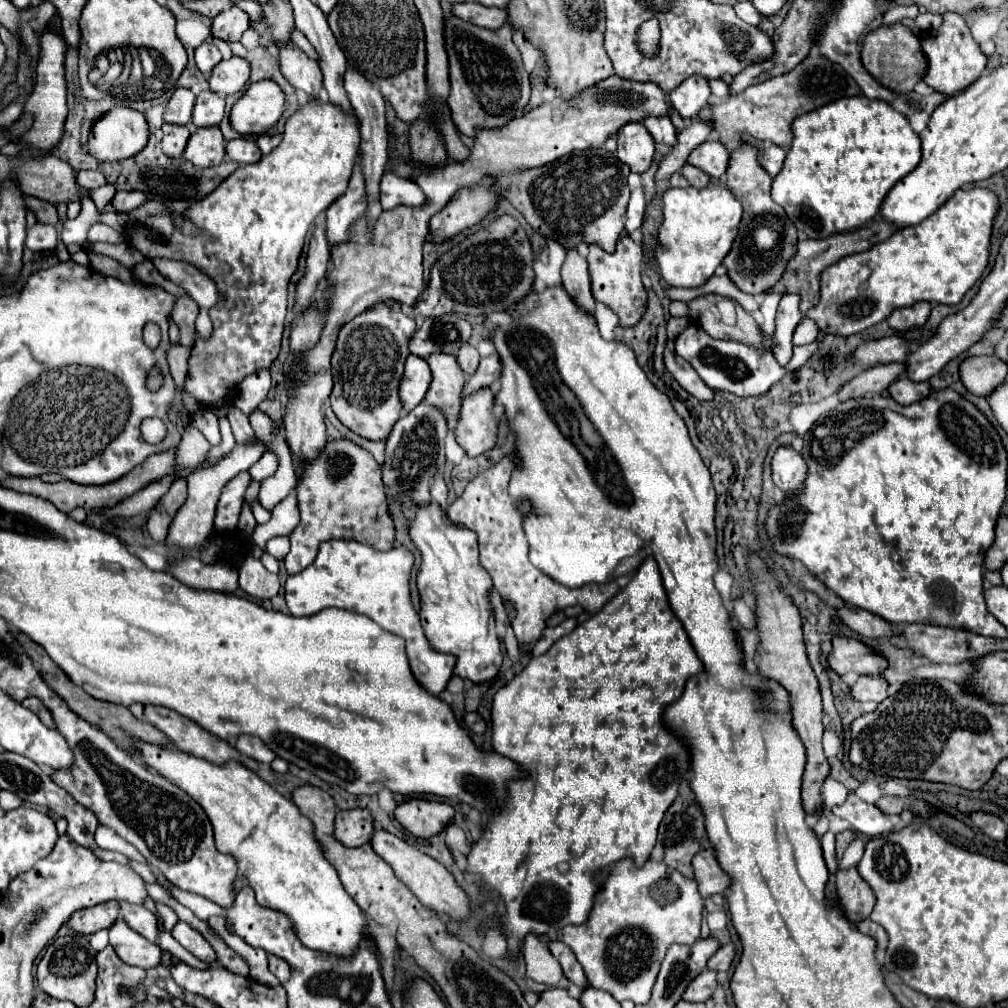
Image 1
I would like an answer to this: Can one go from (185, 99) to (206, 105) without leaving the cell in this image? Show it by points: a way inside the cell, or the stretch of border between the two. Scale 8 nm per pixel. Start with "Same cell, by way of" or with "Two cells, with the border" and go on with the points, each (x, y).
Two cells, with the border (191, 126), (193, 108), (195, 107), (196, 97)

